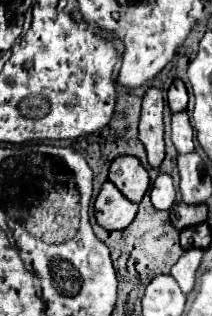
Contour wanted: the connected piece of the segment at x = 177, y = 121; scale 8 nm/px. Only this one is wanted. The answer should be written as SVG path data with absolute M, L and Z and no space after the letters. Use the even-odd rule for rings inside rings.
M186 112L172 114L172 142L178 154L194 152L194 128Z

